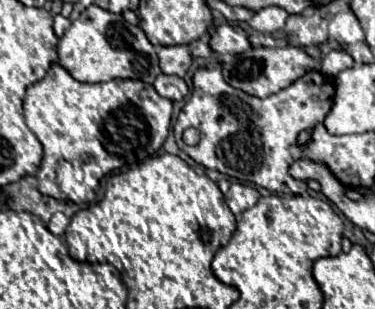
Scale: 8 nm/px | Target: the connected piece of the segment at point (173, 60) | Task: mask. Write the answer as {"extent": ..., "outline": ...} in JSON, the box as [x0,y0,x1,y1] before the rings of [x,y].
{"extent":[156,45,192,77],"outline":[[[172,45],[172,47],[156,47],[158,59],[160,59],[160,69],[166,75],[178,75],[184,77],[192,65],[192,55],[188,45]]]}

